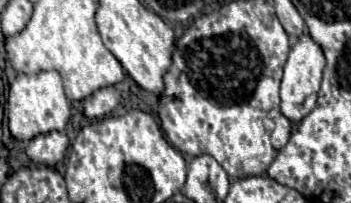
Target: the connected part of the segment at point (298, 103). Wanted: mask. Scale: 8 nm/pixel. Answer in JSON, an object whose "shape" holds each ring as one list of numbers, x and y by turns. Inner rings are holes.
{"shape":[[302,34,294,40,288,60,284,64,284,76,282,76,282,88,280,88,280,98,282,98,282,114,292,120,292,122,300,122,314,106,316,106,316,96,320,90,320,82,322,82,322,70,326,66,322,48,308,36]]}

